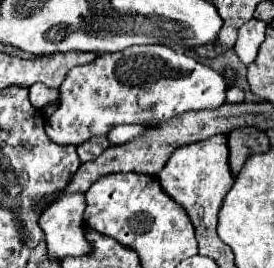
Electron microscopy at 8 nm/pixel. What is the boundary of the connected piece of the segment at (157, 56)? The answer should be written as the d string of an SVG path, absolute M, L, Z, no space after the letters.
M134 45L120 53L104 53L88 65L70 69L58 91L60 91L60 107L48 119L46 133L52 141L56 141L60 145L80 145L92 137L108 135L108 131L116 125L146 123L146 121L162 123L172 117L178 117L186 111L220 107L224 103L226 83L218 71L202 65L200 61L196 61L184 53L176 53L170 47Z

